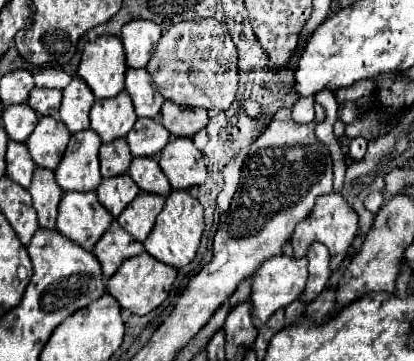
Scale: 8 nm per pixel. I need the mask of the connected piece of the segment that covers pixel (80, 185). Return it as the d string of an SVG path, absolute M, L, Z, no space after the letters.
M85 129L85 131L79 131L79 133L73 133L71 135L71 141L67 145L67 151L59 163L59 167L55 169L55 177L57 177L57 183L63 191L95 191L97 185L101 183L101 173L99 173L99 147L101 147L101 139L95 131L91 129Z

